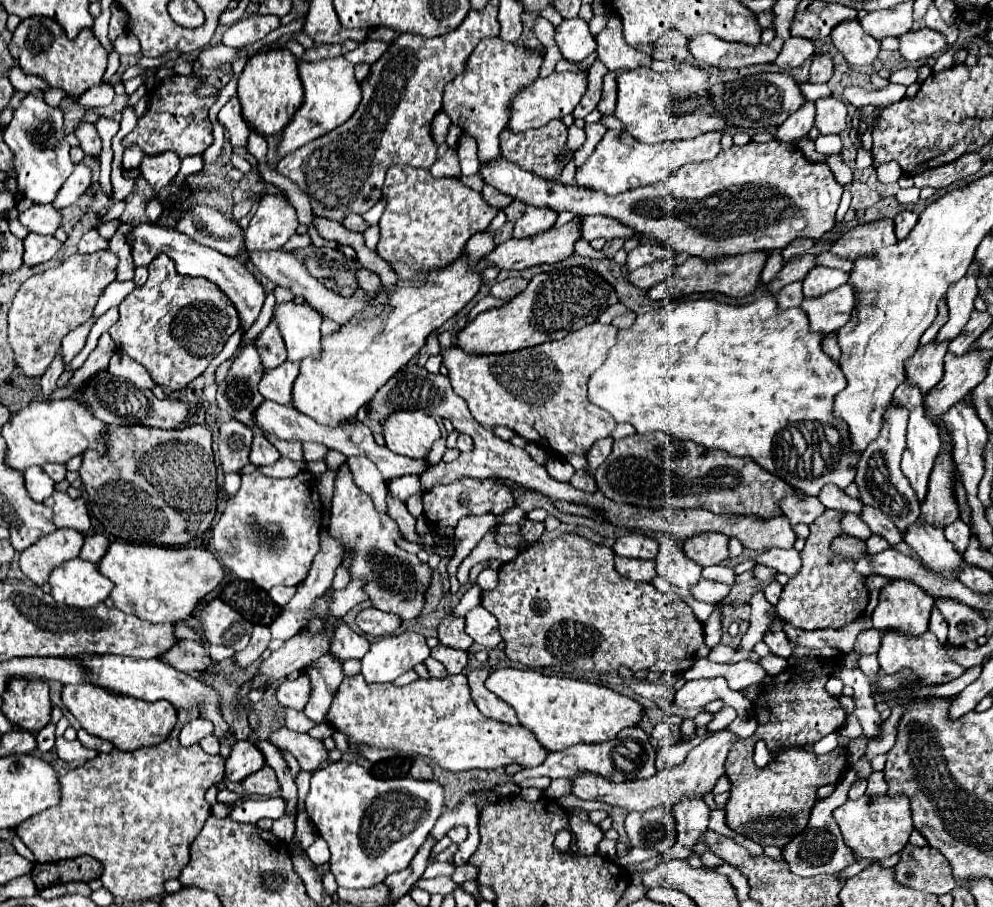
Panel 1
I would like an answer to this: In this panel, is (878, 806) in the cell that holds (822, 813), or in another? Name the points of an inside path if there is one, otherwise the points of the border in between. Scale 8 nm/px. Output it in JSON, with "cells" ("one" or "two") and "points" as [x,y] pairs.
{"cells":"two","points":[[848,799],[842,806],[833,811],[833,817],[842,831],[846,846],[851,848],[851,853],[854,853],[857,861]]}

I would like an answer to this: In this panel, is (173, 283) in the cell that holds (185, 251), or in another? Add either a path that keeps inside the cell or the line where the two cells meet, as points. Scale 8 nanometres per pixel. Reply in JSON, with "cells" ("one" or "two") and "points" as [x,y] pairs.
{"cells":"two","points":[[164,253],[167,254],[167,257],[171,258],[171,261],[175,262],[175,269],[177,270],[178,274],[187,275],[187,277],[197,277]]}

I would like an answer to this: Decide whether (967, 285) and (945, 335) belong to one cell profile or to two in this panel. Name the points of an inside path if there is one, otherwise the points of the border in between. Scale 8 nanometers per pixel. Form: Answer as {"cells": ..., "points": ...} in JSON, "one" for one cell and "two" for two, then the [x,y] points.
{"cells":"one","points":[[964,310]]}

